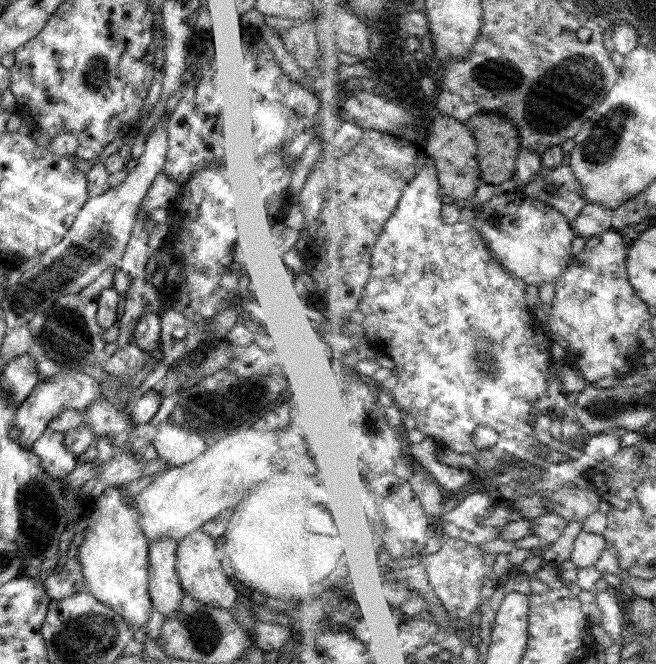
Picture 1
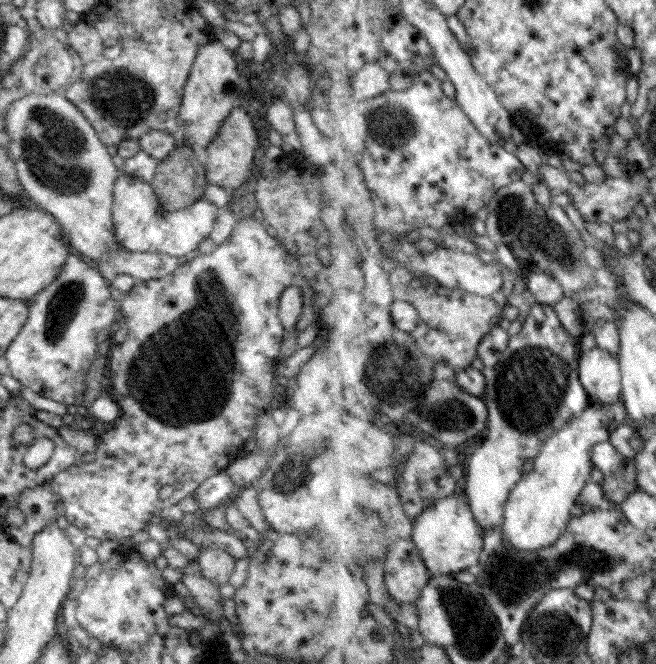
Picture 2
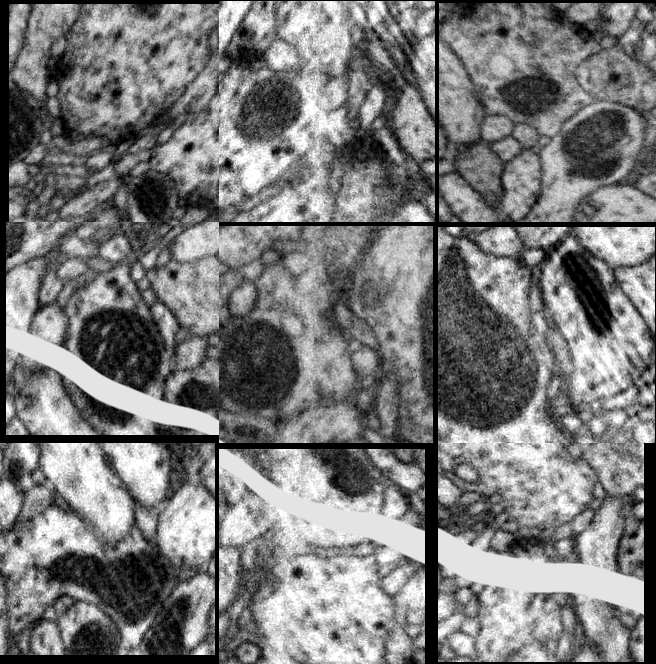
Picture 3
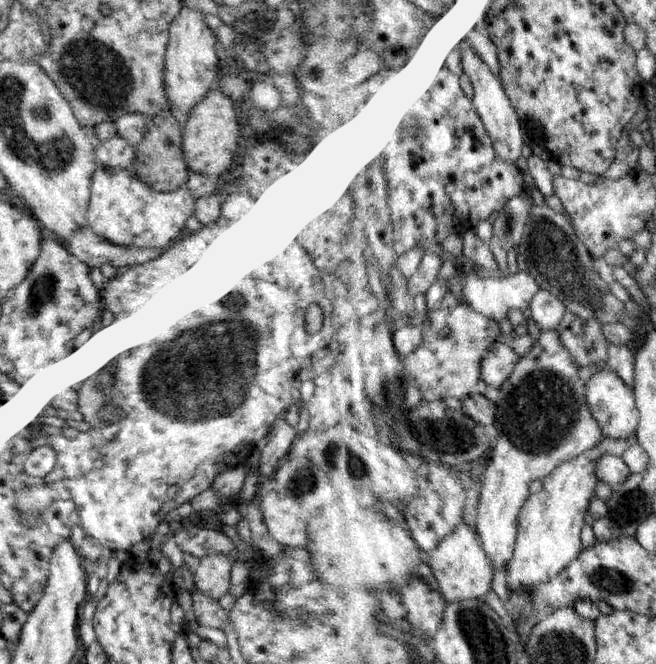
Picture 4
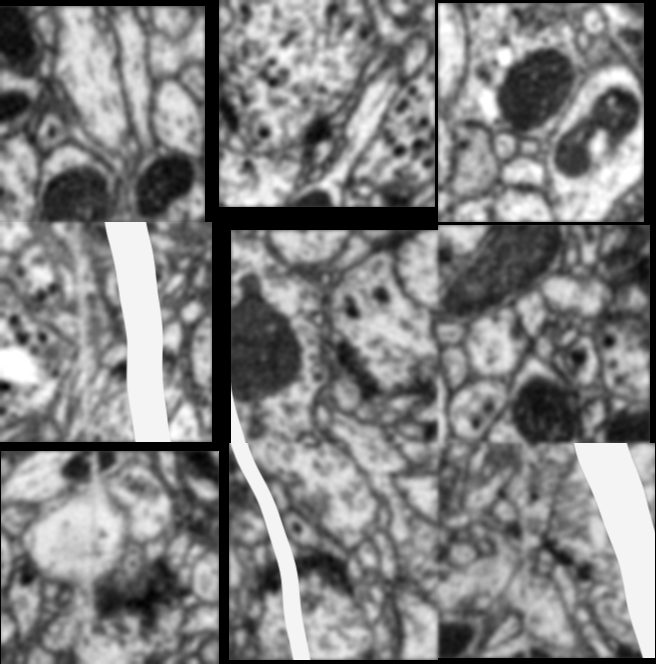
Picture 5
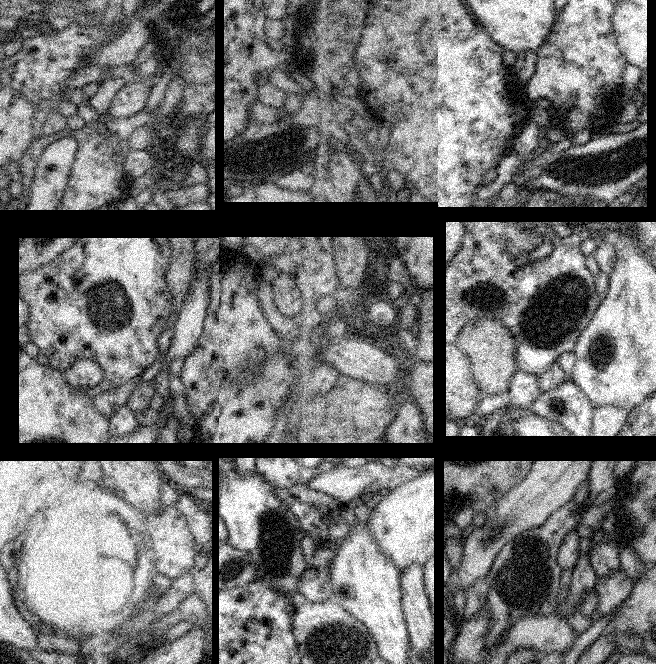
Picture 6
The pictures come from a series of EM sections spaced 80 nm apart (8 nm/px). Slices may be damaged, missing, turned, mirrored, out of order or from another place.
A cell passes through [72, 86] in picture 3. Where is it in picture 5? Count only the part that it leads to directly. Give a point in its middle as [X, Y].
[287, 67]

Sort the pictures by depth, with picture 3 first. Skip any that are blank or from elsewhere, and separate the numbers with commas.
3, 2, 4, 5, 1, 6

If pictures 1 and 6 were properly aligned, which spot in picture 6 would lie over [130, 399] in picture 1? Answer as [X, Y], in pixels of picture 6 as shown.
[590, 633]

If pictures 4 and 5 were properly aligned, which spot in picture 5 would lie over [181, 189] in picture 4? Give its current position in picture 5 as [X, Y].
[452, 200]

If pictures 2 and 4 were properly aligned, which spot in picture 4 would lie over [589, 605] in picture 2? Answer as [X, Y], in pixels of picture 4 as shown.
[595, 626]

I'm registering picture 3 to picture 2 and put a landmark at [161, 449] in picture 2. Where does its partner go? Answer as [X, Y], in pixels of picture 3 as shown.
[488, 443]

